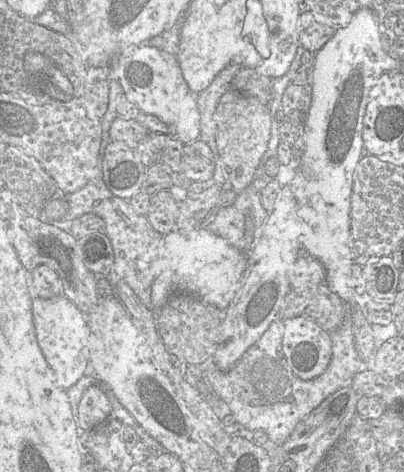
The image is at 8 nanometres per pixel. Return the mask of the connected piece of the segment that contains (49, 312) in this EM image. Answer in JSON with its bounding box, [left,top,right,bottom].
[32,295,89,390]

